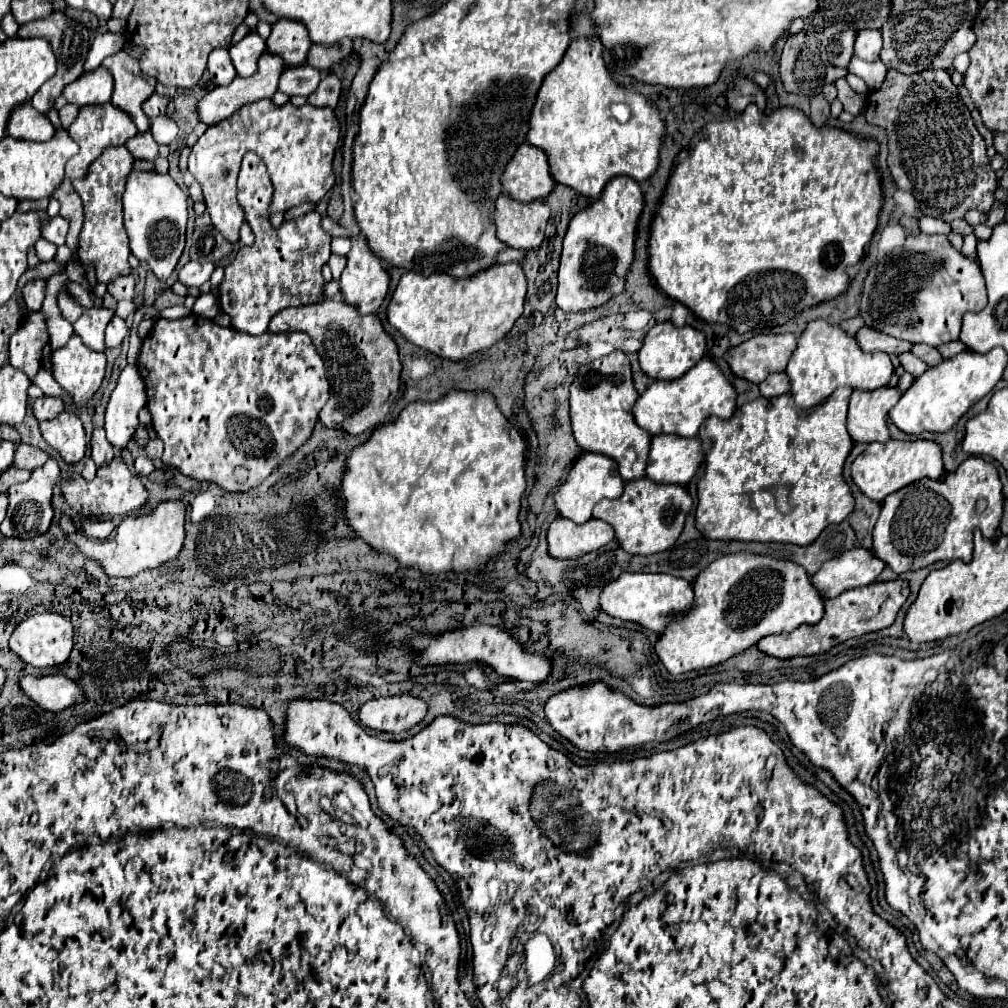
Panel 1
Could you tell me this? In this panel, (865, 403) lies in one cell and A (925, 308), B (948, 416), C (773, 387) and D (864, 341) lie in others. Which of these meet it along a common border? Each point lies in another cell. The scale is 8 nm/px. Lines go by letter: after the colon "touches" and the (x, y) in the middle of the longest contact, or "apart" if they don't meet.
A: apart
B: touches (892, 407)
C: apart
D: apart

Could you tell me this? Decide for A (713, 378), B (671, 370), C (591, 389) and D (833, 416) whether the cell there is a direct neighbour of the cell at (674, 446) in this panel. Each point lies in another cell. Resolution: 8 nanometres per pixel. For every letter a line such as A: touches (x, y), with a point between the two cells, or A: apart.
A: touches (675, 434)
B: apart
C: touches (647, 456)
D: touches (701, 450)

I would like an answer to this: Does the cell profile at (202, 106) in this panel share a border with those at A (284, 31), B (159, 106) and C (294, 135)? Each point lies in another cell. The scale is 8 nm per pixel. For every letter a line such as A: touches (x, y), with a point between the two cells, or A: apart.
A: touches (278, 55)
B: apart
C: touches (238, 109)

